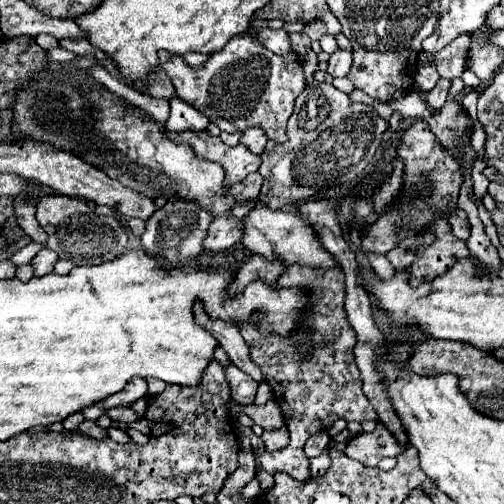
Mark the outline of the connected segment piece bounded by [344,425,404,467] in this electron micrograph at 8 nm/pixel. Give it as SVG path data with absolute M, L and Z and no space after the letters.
M376 425L372 433L356 435L354 439L348 441L344 449L344 453L350 455L350 459L360 461L366 467L376 467L380 459L398 457L402 451L404 447L384 425Z

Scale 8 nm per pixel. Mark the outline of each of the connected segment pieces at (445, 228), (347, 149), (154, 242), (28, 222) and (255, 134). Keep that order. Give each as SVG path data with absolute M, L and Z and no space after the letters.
M440 215L438 221L432 223L428 231L436 233L438 239L432 245L418 247L418 257L410 265L410 271L412 271L410 283L412 285L420 285L424 281L434 279L438 273L444 273L448 267L452 267L454 261L470 255L466 243L452 235L452 229L444 215Z
M310 81L296 97L296 107L286 131L288 143L262 153L258 173L264 183L258 201L266 207L282 209L306 199L340 199L352 191L374 165L374 155L378 155L378 149L382 147L386 129L388 123L374 111L374 107L364 103L356 105L330 81Z
M168 199L168 203L148 219L146 233L142 235L142 247L148 249L154 257L164 257L170 265L192 263L202 253L202 241L204 235L208 235L212 219L212 213L208 213L196 201Z
M26 181L26 189L22 191L22 195L14 197L14 215L18 219L20 229L24 229L24 233L30 235L40 245L46 245L46 231L36 221L36 199L52 193L54 191L42 183Z
M256 127L244 131L244 133L242 133L242 139L240 139L240 143L242 143L244 147L248 147L252 153L262 153L264 147L266 147L266 141L268 141L268 139L266 139L264 131L262 131L262 129L256 129Z

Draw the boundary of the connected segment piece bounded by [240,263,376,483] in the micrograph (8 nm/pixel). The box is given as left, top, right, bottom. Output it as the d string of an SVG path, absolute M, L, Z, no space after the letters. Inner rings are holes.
M288 265L288 269L280 275L278 287L306 287L312 291L312 311L308 315L304 315L304 329L298 331L296 335L288 335L288 337L264 337L260 335L256 329L252 327L242 327L242 337L246 339L246 343L250 345L250 355L252 361L262 369L262 373L266 375L268 385L272 387L274 399L276 403L282 407L284 419L286 419L286 427L290 431L290 445L284 451L276 451L276 453L264 453L256 459L256 469L268 471L270 475L282 471L288 473L290 477L294 477L296 481L306 483L308 479L312 479L310 473L310 459L304 455L304 443L310 435L328 429L336 419L344 419L344 421L376 421L376 409L370 405L370 401L366 399L366 395L362 393L362 379L360 379L360 371L356 367L354 361L354 345L356 345L356 333L352 331L350 323L346 321L346 313L344 313L344 271L340 265L332 267L332 269L316 269L316 267L308 267L308 265Z

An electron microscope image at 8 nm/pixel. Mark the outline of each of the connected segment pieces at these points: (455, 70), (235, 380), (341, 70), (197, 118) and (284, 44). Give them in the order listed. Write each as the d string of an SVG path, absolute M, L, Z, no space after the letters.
M472 33L462 35L454 39L442 51L438 51L438 55L427 55L421 52L418 56L418 63L419 65L436 65L440 76L452 82L454 78L461 77L466 69L466 55L468 55L470 43L472 43Z
M228 365L228 367L224 367L224 371L226 371L226 379L230 383L230 389L232 389L232 399L242 407L252 405L258 383L250 375L242 373L236 365Z
M338 49L328 59L328 71L326 71L326 75L330 79L346 77L348 71L350 71L350 67L352 67L352 53L350 51L344 51L344 49Z
M180 97L170 101L170 117L166 121L168 131L206 131L208 117L202 115L198 109L192 109Z
M264 27L264 29L258 31L258 41L260 41L264 47L268 47L270 51L274 51L276 55L294 53L294 49L292 49L292 45L290 45L290 39L288 39L288 33L286 33L284 29L274 31L274 29Z

